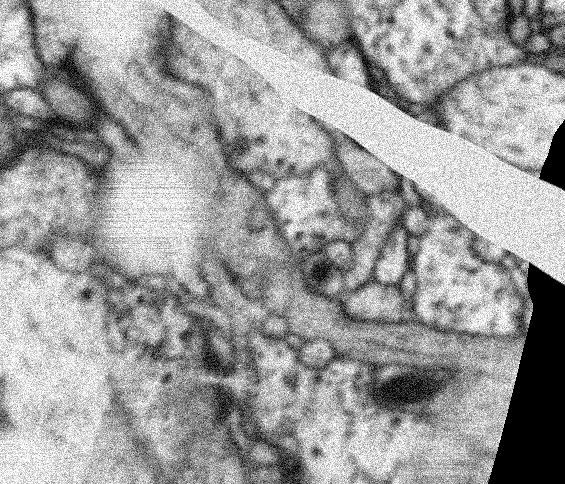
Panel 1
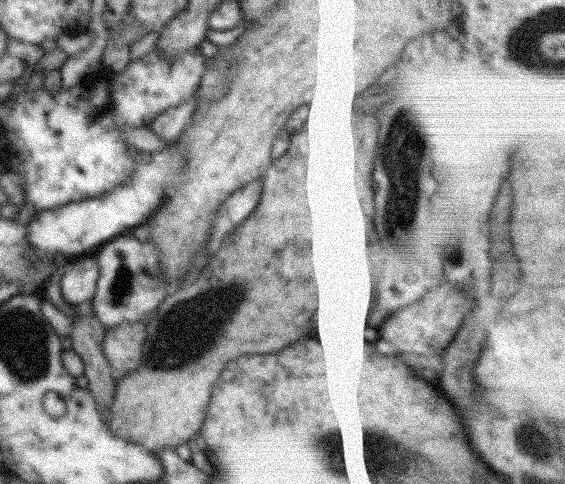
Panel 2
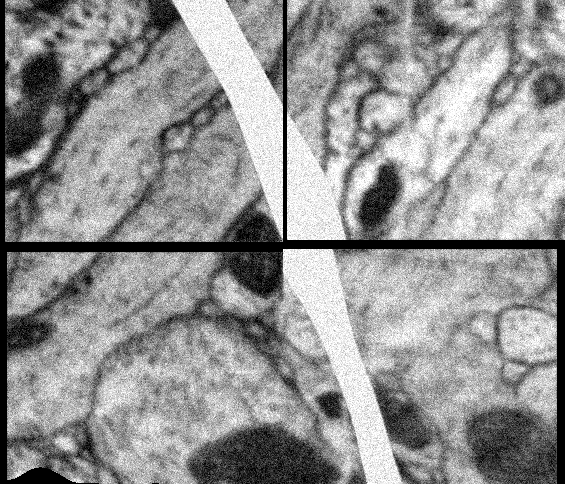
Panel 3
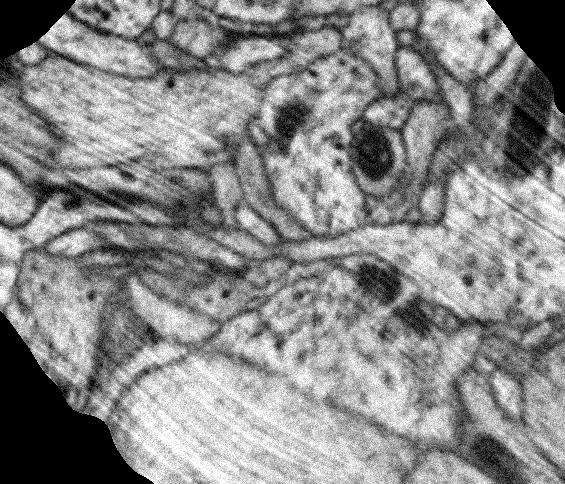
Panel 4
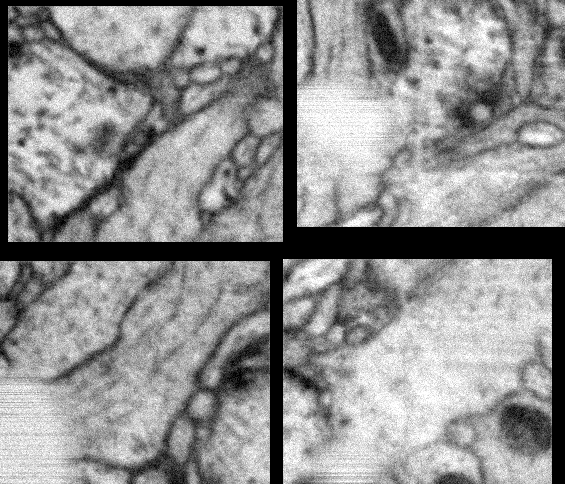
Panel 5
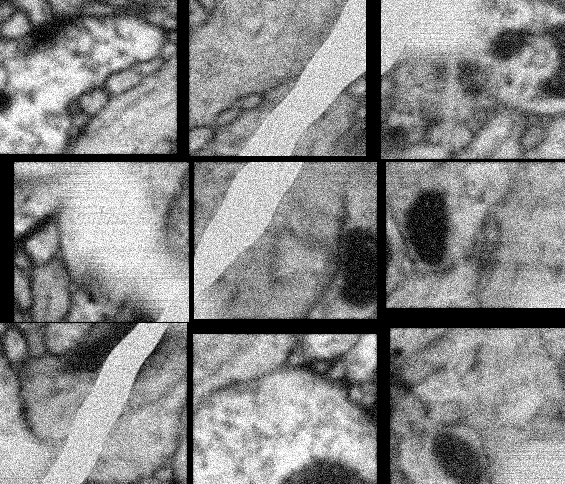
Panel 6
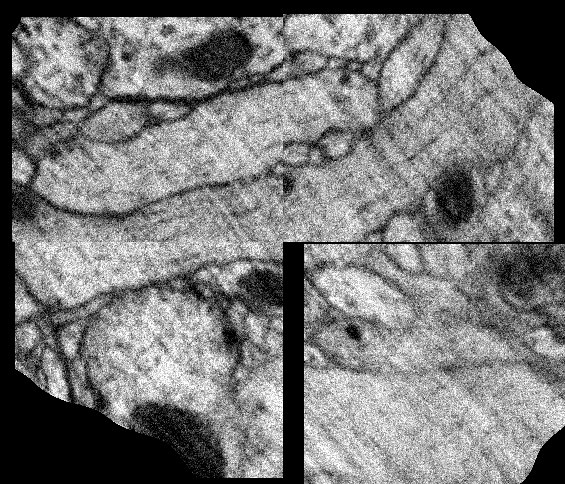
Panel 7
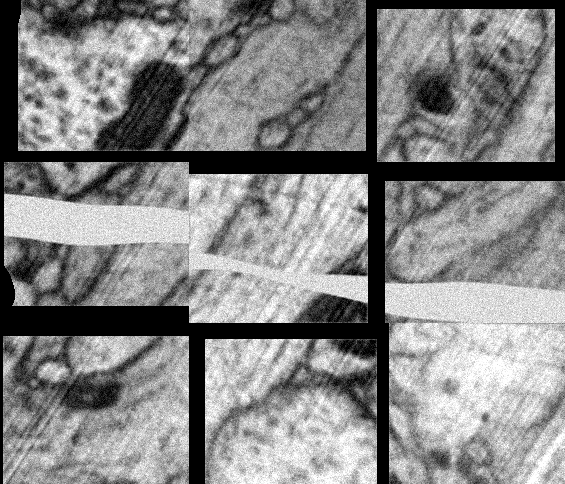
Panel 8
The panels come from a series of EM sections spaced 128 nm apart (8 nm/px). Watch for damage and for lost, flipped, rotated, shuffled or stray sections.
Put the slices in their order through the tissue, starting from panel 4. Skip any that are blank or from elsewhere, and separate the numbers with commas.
4, 1, 5, 7, 8, 3, 6, 2

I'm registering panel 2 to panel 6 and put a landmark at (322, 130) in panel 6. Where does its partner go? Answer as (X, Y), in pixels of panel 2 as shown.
(374, 119)

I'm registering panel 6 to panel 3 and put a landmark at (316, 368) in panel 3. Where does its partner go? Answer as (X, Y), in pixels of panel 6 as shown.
(412, 389)

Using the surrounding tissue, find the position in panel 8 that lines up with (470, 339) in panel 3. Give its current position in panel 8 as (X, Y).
(554, 404)

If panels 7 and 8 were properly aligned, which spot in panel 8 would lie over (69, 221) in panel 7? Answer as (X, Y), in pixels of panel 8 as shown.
(118, 379)

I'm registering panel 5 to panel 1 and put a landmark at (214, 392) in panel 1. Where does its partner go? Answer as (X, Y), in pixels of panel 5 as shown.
(434, 193)

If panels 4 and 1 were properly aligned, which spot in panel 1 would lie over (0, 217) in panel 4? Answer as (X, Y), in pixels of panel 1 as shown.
(37, 44)

